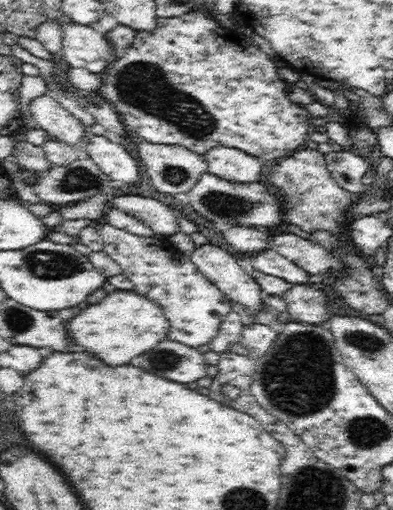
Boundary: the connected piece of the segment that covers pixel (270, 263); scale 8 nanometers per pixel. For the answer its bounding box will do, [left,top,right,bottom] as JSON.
[240,247,310,284]

